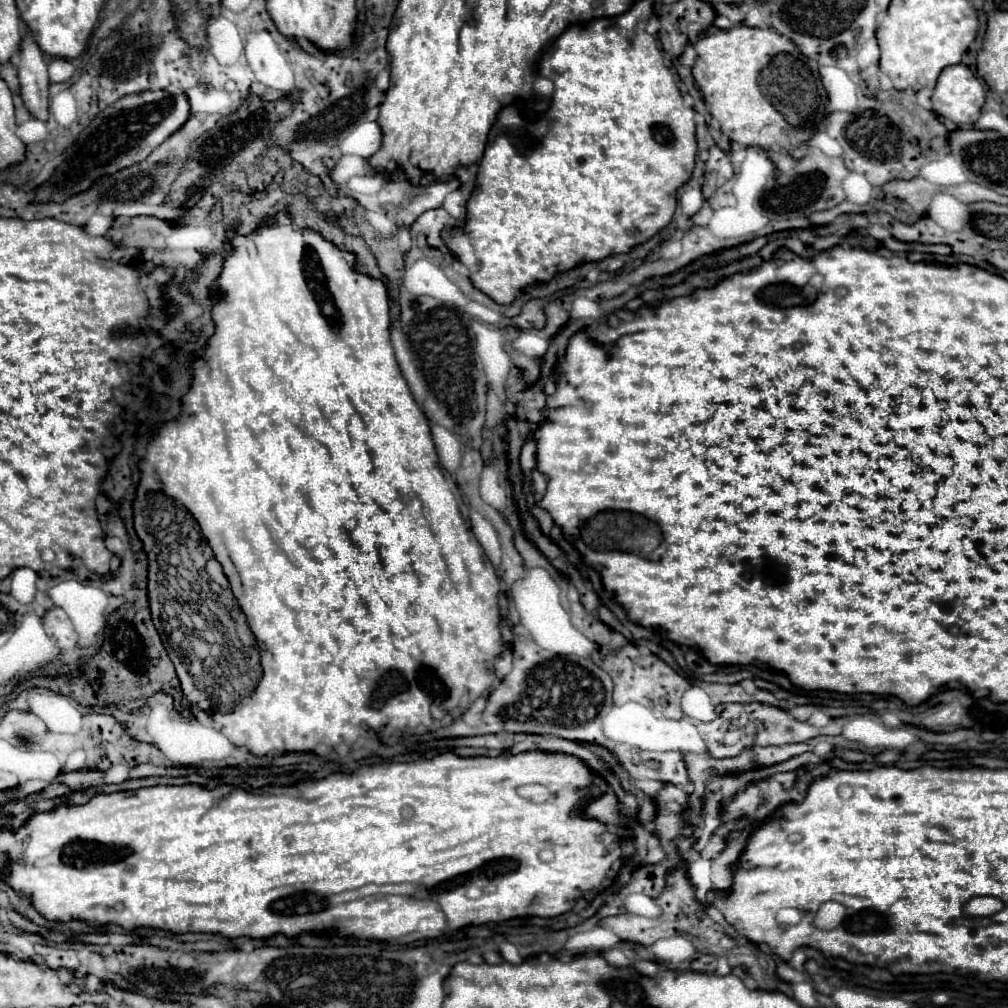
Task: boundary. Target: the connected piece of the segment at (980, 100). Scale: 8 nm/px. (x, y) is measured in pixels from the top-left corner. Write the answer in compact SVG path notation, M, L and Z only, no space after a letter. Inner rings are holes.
M966 65L946 67L932 95L934 111L962 127L972 127L986 101L986 91Z

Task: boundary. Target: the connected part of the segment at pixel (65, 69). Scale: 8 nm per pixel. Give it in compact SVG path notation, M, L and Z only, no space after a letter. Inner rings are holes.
M54 59L50 65L48 65L48 75L50 75L50 81L52 83L62 83L62 81L70 81L72 75L74 75L74 65L66 59Z

